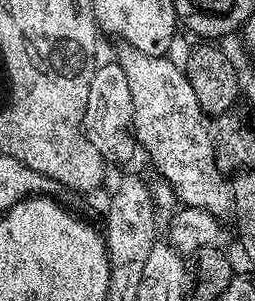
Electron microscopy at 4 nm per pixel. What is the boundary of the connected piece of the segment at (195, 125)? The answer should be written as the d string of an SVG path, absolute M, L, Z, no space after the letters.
M121 46L121 49L118 50L117 56L115 56L115 63L123 70L123 74L127 74L127 87L131 89L131 102L133 103L133 135L136 136L138 145L143 146L143 152L149 155L149 160L151 163L157 167L157 172L162 181L168 184L174 197L184 207L186 208L210 208L215 212L223 212L225 208L229 206L229 191L225 184L222 184L220 176L217 174L217 169L213 167L213 153L210 152L210 146L208 140L205 138L204 128L201 127L201 116L198 112L199 109L199 98L195 98L195 90L191 90L191 82L185 76L184 71L180 67L177 68L175 65L169 61L169 58L165 56L148 56L143 54L139 50L130 48L128 46Z

